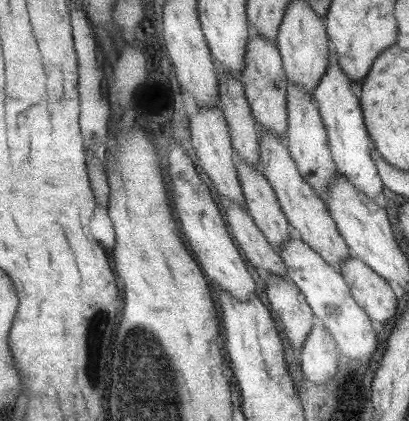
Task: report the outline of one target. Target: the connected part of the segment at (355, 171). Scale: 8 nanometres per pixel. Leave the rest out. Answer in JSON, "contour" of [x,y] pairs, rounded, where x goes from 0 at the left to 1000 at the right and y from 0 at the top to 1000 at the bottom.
{"contour":[[[814,119],[807,124],[804,162],[795,166],[790,185],[763,223],[800,306],[804,352],[826,409],[834,409],[844,423],[853,423],[853,432],[863,432],[863,442],[873,442],[875,451],[897,470],[917,477],[922,466],[934,461],[936,442],[922,392],[907,368],[914,333],[905,325],[890,292],[873,200],[848,185],[848,176],[839,171],[829,138]]]}

